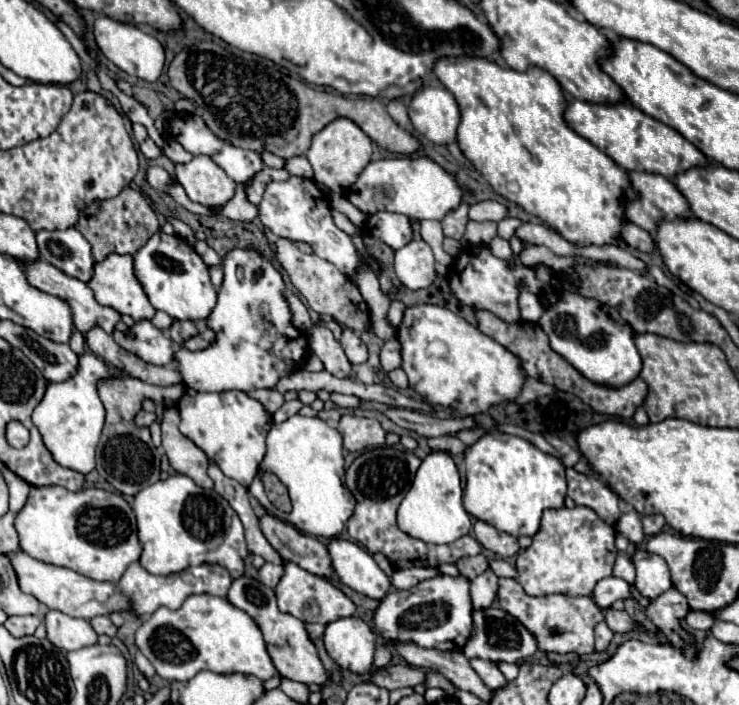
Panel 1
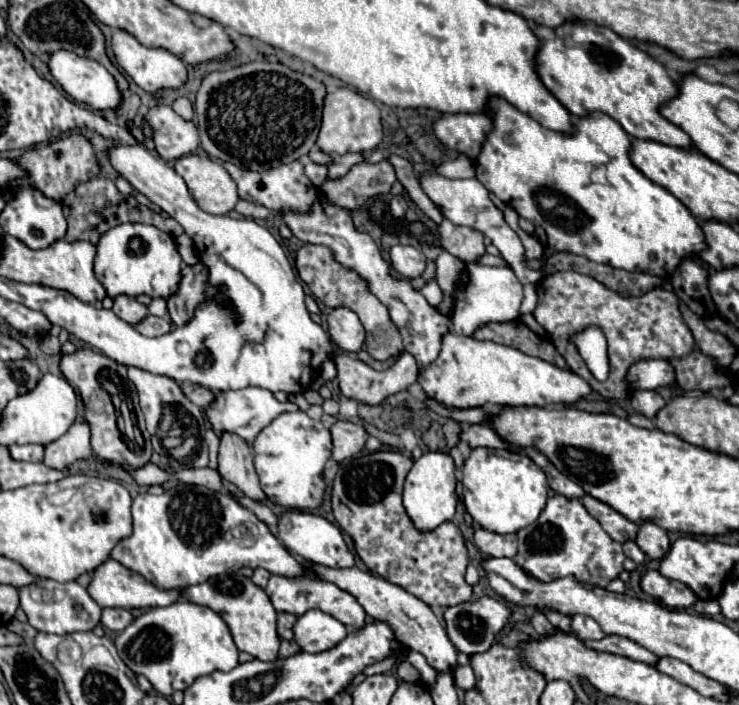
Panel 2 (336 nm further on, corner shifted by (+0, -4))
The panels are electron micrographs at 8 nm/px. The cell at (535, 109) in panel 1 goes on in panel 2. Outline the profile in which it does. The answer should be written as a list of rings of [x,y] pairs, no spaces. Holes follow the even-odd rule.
[[[497,96],[489,98],[487,112],[493,128],[487,132],[483,148],[475,158],[477,180],[499,200],[511,202],[507,206],[519,216],[541,226],[539,242],[547,256],[555,252],[573,252],[627,272],[647,272],[651,276],[669,278],[685,256],[695,256],[695,252],[705,248],[699,222],[671,192],[653,184],[631,164],[631,136],[607,114],[591,112],[585,118],[577,118],[575,132],[553,132],[533,118],[523,116],[523,112]],[[597,166],[607,168],[609,184],[593,184],[589,180],[589,170]]]

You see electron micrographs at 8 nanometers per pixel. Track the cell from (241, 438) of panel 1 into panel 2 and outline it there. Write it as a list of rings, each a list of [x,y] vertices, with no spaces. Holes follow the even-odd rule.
[[[249,386],[249,388],[241,388],[241,390],[229,390],[229,392],[215,394],[213,402],[205,408],[205,416],[211,422],[215,434],[231,432],[231,434],[237,434],[249,446],[253,446],[255,436],[259,436],[259,432],[263,428],[267,428],[267,424],[271,424],[271,420],[275,420],[279,414],[291,412],[291,410],[297,410],[297,406],[293,402],[285,402],[285,404],[277,402],[269,390]]]

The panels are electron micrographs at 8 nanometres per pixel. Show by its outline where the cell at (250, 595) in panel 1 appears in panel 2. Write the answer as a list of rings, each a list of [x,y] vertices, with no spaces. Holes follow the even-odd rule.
[[[221,574],[215,578],[209,578],[203,584],[189,586],[183,590],[183,596],[189,602],[201,604],[217,612],[229,626],[233,640],[239,650],[251,654],[259,660],[277,660],[279,658],[279,634],[277,634],[277,612],[265,594],[263,588],[255,586],[251,578],[245,578],[241,574]]]

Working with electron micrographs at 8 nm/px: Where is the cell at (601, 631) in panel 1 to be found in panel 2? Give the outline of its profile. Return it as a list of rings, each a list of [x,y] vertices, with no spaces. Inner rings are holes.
[[[581,614],[573,616],[571,630],[573,630],[579,638],[583,638],[583,640],[603,640],[603,638],[605,638],[601,626],[599,626],[593,618],[581,616]]]

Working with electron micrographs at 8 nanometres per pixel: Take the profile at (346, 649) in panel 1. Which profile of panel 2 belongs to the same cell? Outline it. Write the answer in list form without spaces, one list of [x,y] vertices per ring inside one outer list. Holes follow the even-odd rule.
[[[307,610],[303,616],[299,616],[293,632],[295,642],[301,646],[303,652],[309,654],[331,650],[347,636],[345,624],[321,610]]]

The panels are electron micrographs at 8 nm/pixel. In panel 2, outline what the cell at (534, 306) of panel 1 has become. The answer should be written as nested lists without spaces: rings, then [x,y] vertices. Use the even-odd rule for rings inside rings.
[[[469,262],[457,284],[451,330],[455,334],[471,336],[479,326],[485,326],[489,322],[517,320],[521,300],[523,300],[523,286],[509,266],[485,266],[479,262]]]

